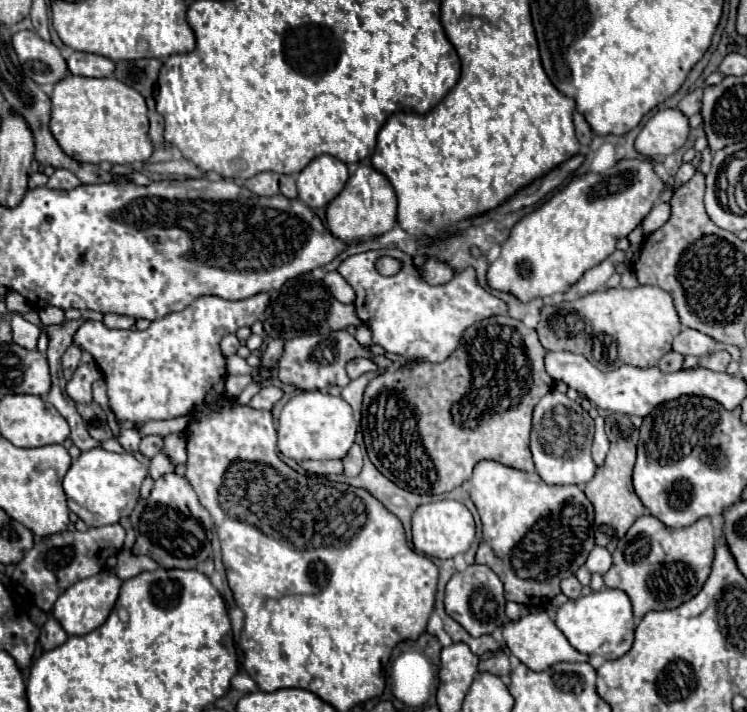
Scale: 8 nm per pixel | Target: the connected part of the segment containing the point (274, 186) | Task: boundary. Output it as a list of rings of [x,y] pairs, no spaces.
[[[259,173],[251,179],[247,179],[243,183],[249,191],[253,191],[255,195],[263,195],[263,197],[273,197],[279,193],[279,175],[277,173]]]

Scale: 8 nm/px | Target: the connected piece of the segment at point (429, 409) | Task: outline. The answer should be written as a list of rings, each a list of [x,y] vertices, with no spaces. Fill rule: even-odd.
[[[499,315],[499,317],[483,319],[477,325],[471,325],[465,331],[459,349],[453,351],[443,363],[419,363],[419,365],[405,365],[403,369],[395,369],[395,371],[385,371],[383,375],[375,377],[367,385],[365,395],[363,395],[361,431],[363,431],[363,439],[365,439],[365,447],[367,447],[369,459],[397,487],[407,489],[411,493],[419,493],[419,495],[441,495],[441,493],[453,491],[455,487],[461,487],[465,481],[471,479],[471,471],[473,471],[475,463],[479,463],[483,459],[497,461],[497,463],[503,463],[503,465],[513,467],[513,469],[519,469],[519,471],[535,471],[533,459],[531,459],[531,451],[529,451],[531,415],[533,415],[533,409],[539,403],[539,399],[543,395],[547,395],[555,387],[553,377],[545,371],[545,355],[547,355],[547,351],[539,343],[535,329],[525,327],[521,321],[517,321],[517,319],[509,317],[509,315]]]

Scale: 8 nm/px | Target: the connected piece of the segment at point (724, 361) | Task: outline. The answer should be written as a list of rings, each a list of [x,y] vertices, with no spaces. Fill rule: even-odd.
[[[719,351],[715,355],[703,355],[699,357],[699,365],[711,369],[711,371],[725,371],[731,363],[731,355],[727,351]]]

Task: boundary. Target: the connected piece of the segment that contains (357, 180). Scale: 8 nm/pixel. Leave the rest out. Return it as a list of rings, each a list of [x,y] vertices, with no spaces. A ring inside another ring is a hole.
[[[359,165],[359,169],[349,177],[345,189],[327,205],[327,229],[337,239],[351,243],[359,239],[379,237],[393,229],[397,219],[397,199],[391,183],[375,171],[371,165]]]

